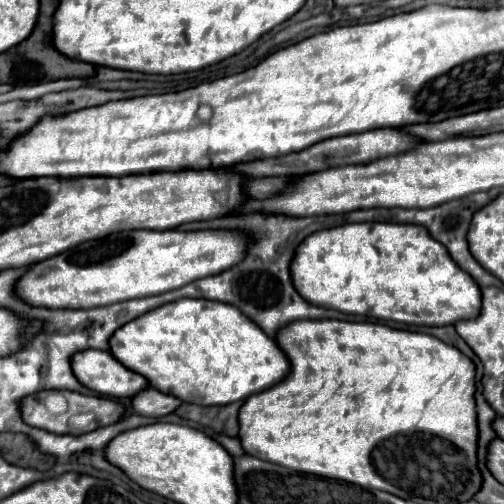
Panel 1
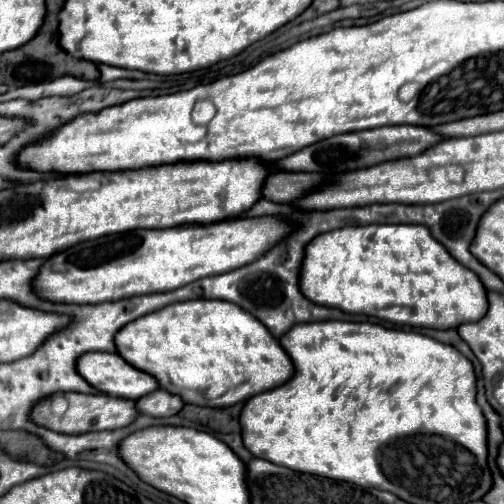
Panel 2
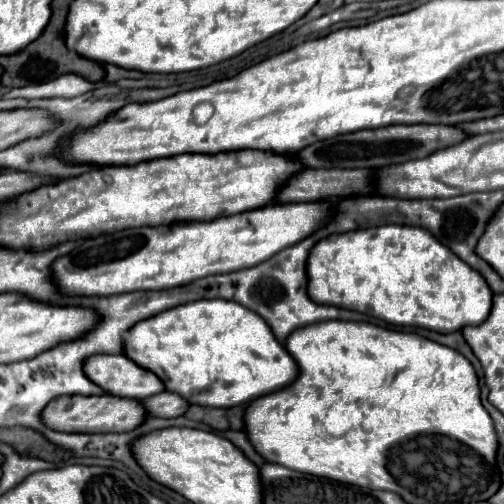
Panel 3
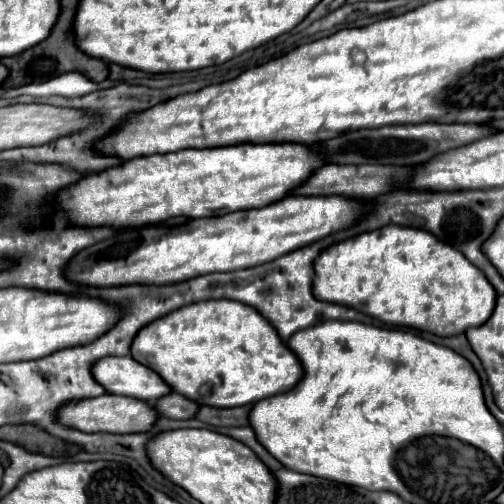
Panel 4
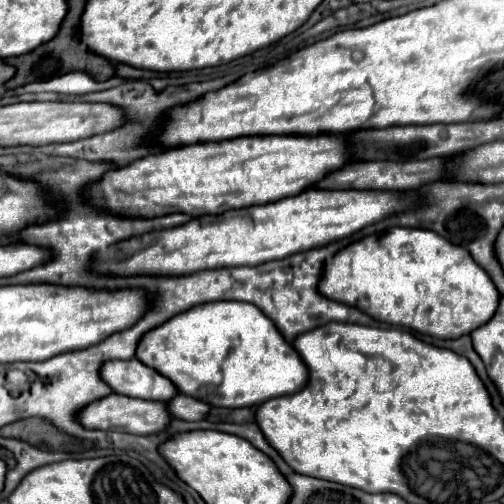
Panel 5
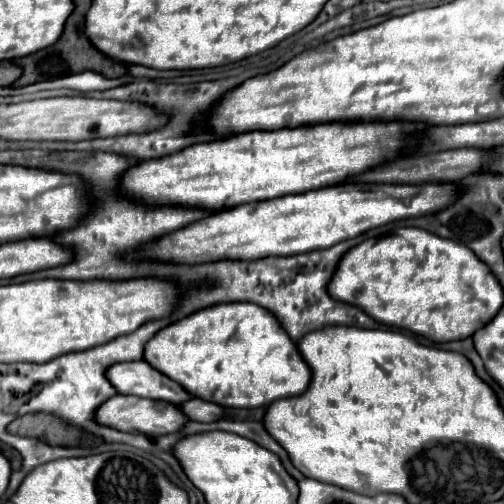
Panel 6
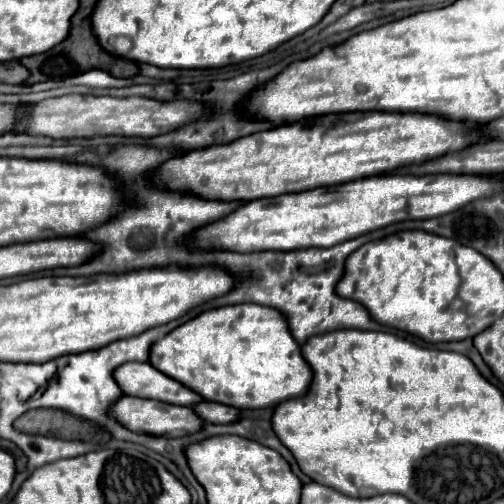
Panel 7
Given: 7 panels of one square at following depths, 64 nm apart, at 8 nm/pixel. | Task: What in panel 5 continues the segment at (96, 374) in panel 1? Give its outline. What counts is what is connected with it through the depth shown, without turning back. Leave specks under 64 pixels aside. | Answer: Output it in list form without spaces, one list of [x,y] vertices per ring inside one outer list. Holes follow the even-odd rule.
[[[108,360],[100,368],[100,378],[116,394],[178,394],[176,386],[140,360]]]

